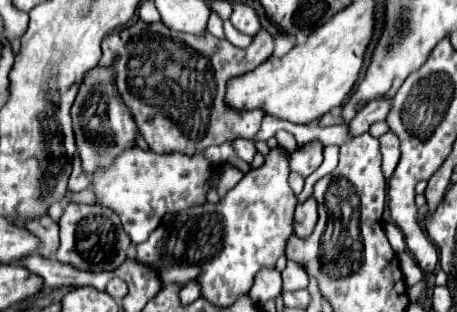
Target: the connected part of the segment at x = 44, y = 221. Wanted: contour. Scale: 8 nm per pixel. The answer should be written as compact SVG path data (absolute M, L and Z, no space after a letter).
M40 216L36 220L22 220L18 222L20 226L24 226L26 230L34 232L42 246L40 246L40 254L42 256L52 256L58 248L58 224L50 218L50 216Z

